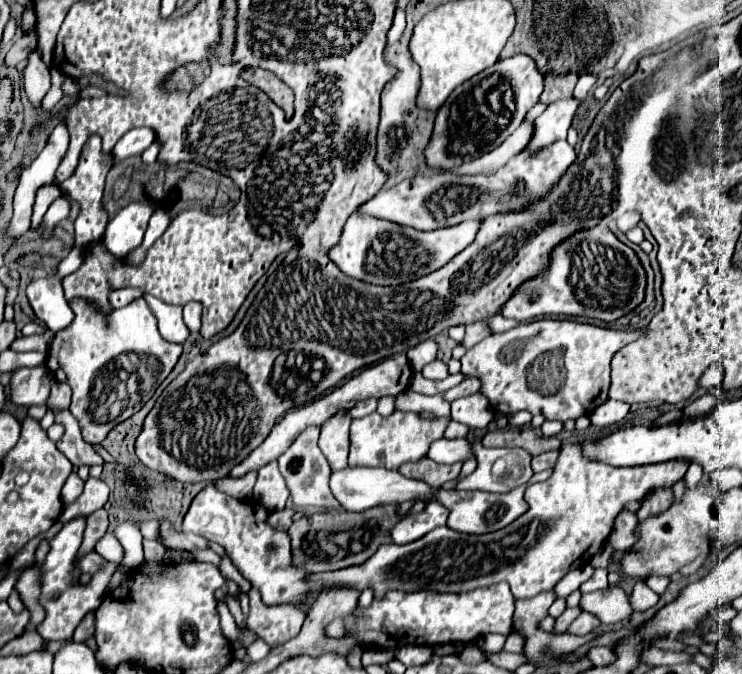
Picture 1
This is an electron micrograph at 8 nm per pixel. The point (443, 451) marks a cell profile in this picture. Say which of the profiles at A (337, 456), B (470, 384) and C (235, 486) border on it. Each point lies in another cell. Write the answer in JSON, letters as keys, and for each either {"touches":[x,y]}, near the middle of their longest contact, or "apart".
{"A":"apart","B":"apart","C":"apart"}

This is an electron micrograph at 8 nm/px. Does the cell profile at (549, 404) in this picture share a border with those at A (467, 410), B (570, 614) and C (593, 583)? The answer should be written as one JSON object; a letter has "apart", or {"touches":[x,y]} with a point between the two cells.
{"A":{"touches":[489,401]},"B":"apart","C":"apart"}

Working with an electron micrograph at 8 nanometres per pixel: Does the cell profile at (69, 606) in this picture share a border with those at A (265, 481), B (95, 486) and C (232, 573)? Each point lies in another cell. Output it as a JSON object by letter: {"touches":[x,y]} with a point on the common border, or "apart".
{"A":"apart","B":{"touches":[74,517]},"C":"apart"}

